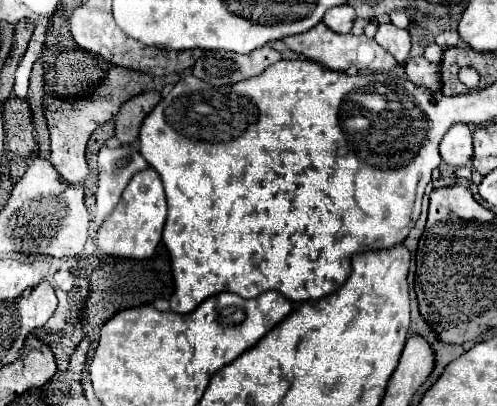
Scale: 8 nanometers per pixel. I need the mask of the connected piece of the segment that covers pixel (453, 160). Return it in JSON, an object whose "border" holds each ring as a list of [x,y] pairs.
{"border":[[[453,125],[445,133],[445,137],[439,145],[439,151],[441,151],[443,163],[453,165],[453,167],[467,165],[471,161],[471,153],[473,153],[471,129],[467,125]]]}

